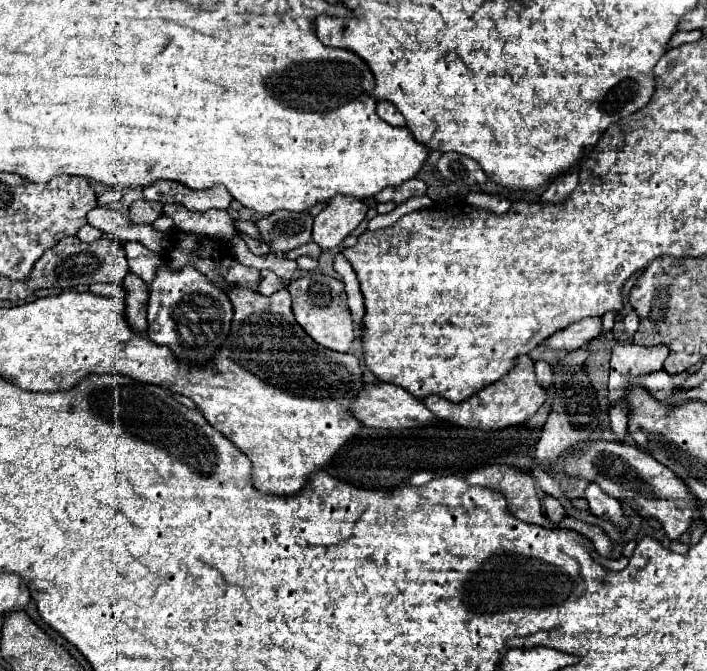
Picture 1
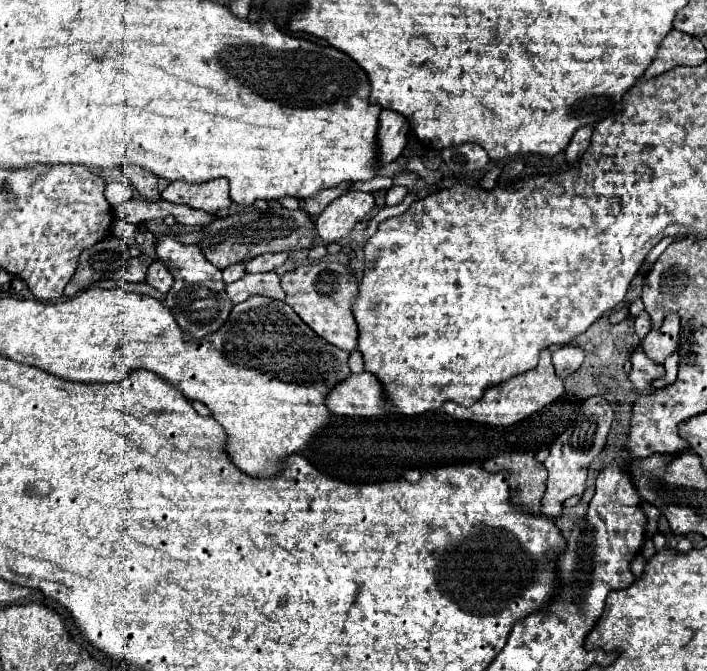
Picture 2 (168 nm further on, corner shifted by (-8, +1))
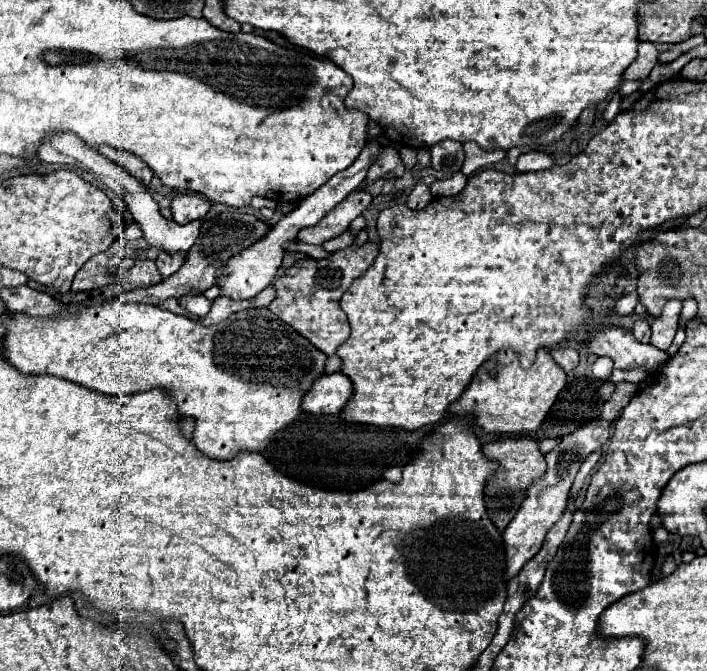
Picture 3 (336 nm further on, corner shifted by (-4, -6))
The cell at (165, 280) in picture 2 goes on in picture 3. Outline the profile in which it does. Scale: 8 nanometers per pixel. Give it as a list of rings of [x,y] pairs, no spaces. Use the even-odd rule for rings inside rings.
[[[160,252],[156,258],[156,268],[162,272],[162,278],[168,278],[170,274],[174,274],[180,266],[184,264],[184,256],[170,256],[166,252]]]

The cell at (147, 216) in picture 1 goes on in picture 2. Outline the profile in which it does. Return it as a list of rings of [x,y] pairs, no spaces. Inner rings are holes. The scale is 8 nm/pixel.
[[[122,165],[120,171],[130,179],[130,183],[134,185],[134,189],[148,201],[158,201],[160,199],[160,193],[158,193],[158,187],[156,187],[156,175],[146,171],[146,169],[140,169],[136,165]]]

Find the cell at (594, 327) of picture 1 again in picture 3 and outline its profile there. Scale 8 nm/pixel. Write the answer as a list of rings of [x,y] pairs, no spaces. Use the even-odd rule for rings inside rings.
[[[636,292],[626,294],[626,296],[622,296],[622,298],[616,302],[616,314],[618,314],[618,316],[628,316],[628,314],[634,312],[636,304],[638,304],[638,294],[636,294]]]

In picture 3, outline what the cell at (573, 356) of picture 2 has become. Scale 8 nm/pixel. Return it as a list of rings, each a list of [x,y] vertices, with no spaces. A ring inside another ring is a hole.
[[[554,348],[550,350],[550,354],[566,374],[570,374],[578,366],[578,352],[574,348]]]

